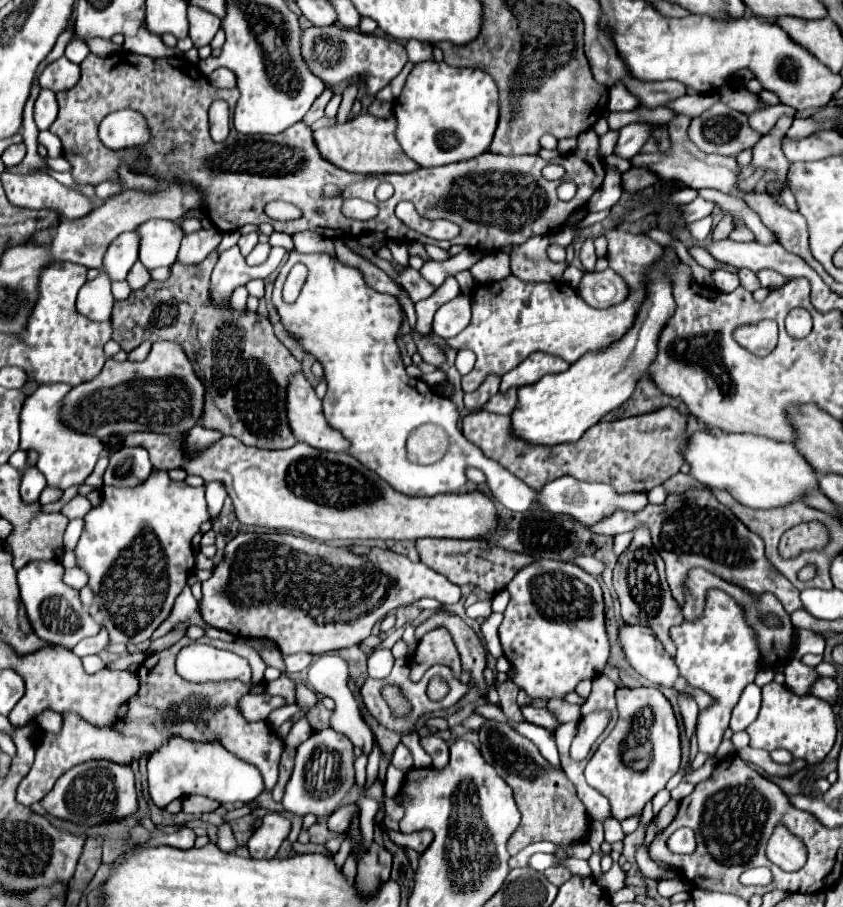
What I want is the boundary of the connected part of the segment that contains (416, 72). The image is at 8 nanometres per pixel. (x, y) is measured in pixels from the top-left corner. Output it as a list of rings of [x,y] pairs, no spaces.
[[[434,60],[418,62],[396,102],[398,142],[424,168],[470,160],[486,152],[498,124],[498,88],[490,74],[476,68],[452,68]]]

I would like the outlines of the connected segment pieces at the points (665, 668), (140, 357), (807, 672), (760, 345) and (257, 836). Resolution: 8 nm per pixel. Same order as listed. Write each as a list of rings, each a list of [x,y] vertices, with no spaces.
[[[646,626],[620,628],[620,644],[624,648],[630,666],[656,686],[672,688],[680,678],[678,666],[664,650],[662,642]]]
[[[143,342],[138,348],[134,349],[132,352],[128,354],[128,360],[131,362],[141,362],[145,360],[151,347],[151,342]]]
[[[792,660],[792,664],[784,668],[784,676],[786,676],[786,686],[794,690],[794,694],[806,694],[812,682],[818,678],[814,668],[806,668],[800,660]]]
[[[764,320],[764,324],[754,324],[746,328],[738,328],[734,338],[758,356],[766,356],[776,348],[778,342],[778,326],[772,320]]]
[[[278,812],[266,814],[262,826],[250,836],[248,852],[252,858],[274,858],[290,832],[290,820]]]

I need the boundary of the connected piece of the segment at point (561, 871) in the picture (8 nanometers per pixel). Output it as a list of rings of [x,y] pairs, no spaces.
[[[558,864],[558,866],[552,866],[552,868],[544,870],[544,876],[546,876],[546,878],[552,882],[552,884],[556,884],[556,886],[562,886],[564,882],[572,878],[572,872],[570,872],[568,868],[564,868],[562,864]]]

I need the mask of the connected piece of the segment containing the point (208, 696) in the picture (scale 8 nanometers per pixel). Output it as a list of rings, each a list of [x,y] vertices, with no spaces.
[[[182,638],[180,642],[176,642],[174,646],[162,650],[158,654],[148,654],[144,664],[138,668],[140,692],[138,692],[138,696],[134,696],[134,700],[130,700],[128,716],[120,718],[118,720],[120,724],[116,724],[114,728],[94,728],[92,724],[88,724],[80,716],[66,714],[62,732],[58,736],[42,732],[42,736],[36,744],[36,762],[32,766],[32,774],[28,774],[18,786],[18,794],[16,794],[18,802],[24,804],[24,806],[32,806],[34,802],[40,802],[52,790],[58,776],[62,776],[62,772],[66,772],[66,768],[72,768],[72,764],[80,764],[82,760],[92,760],[92,758],[106,758],[106,760],[110,758],[110,760],[120,762],[120,764],[132,764],[142,754],[154,752],[154,748],[158,748],[158,744],[162,744],[162,740],[166,740],[166,736],[170,736],[170,734],[186,736],[188,740],[214,740],[214,738],[218,738],[222,742],[222,746],[226,750],[230,750],[234,756],[238,756],[240,760],[244,760],[252,766],[256,766],[260,770],[262,778],[264,778],[266,790],[272,792],[272,788],[278,782],[278,762],[280,762],[280,754],[284,750],[282,740],[276,736],[274,728],[268,722],[246,722],[242,718],[242,714],[236,708],[238,696],[246,694],[246,686],[242,682],[222,680],[222,682],[194,684],[194,682],[188,682],[182,676],[178,676],[178,672],[174,668],[174,660],[176,660],[176,654],[180,652],[180,648],[184,648],[188,644],[190,644],[190,638]]]

